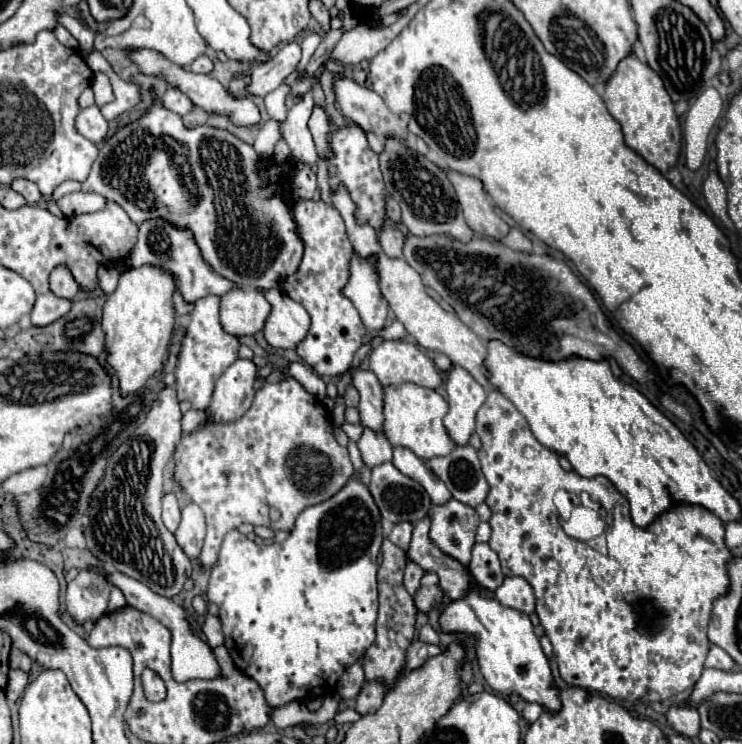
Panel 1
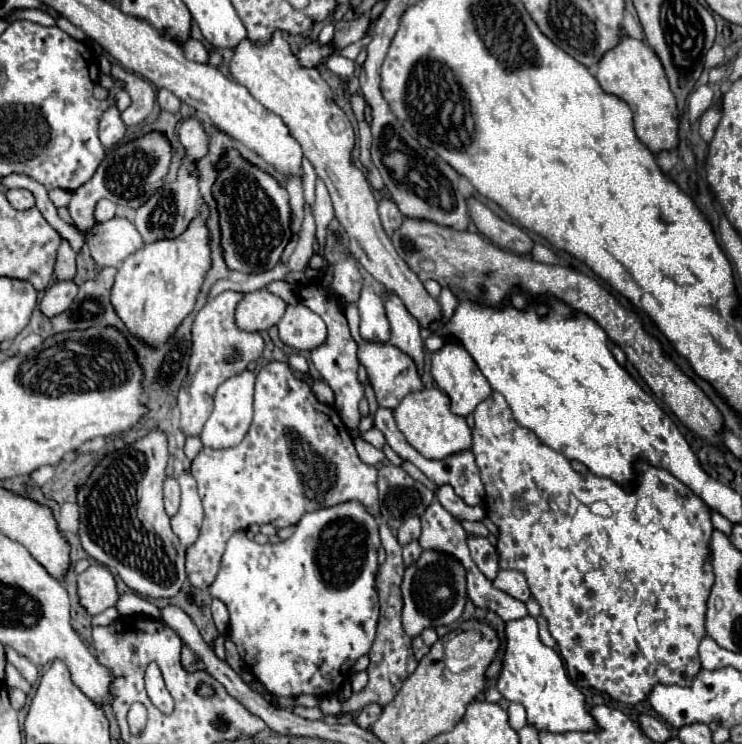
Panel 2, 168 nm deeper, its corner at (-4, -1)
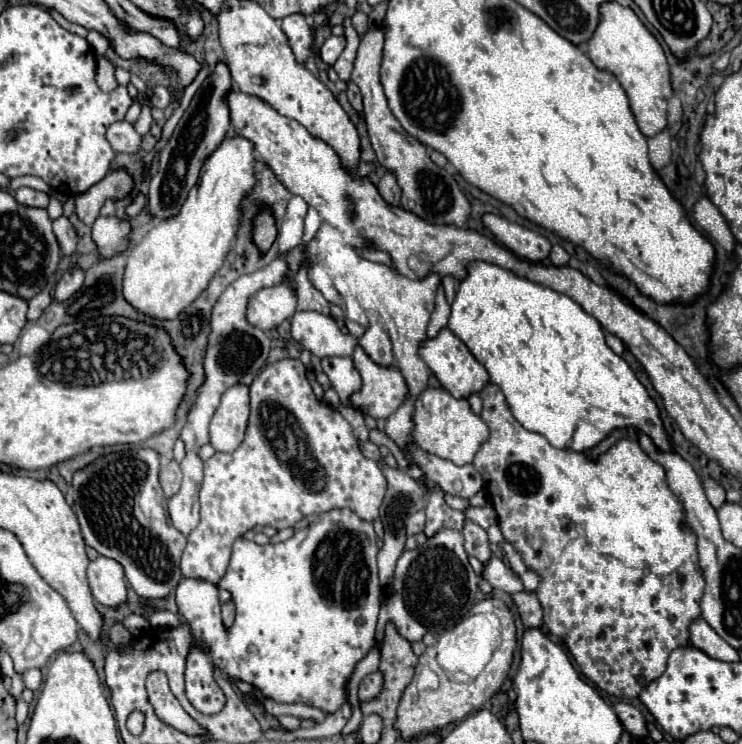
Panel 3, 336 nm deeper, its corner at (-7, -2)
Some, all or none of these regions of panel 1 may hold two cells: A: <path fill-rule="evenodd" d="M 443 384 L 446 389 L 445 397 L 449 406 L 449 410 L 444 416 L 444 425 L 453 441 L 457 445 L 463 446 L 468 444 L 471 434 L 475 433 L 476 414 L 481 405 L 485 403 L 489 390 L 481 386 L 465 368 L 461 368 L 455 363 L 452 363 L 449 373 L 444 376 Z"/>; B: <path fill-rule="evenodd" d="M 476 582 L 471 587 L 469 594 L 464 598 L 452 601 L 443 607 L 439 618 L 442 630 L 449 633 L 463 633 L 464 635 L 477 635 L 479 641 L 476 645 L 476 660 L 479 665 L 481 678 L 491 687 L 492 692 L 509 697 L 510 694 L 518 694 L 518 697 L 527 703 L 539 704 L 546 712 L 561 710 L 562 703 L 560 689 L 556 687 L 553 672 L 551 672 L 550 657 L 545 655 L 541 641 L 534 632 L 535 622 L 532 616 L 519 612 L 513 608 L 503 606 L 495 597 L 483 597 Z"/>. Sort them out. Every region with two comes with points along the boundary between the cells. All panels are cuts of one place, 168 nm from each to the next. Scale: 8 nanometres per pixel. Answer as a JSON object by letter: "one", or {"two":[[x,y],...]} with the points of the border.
{"A":"one","B":"one"}

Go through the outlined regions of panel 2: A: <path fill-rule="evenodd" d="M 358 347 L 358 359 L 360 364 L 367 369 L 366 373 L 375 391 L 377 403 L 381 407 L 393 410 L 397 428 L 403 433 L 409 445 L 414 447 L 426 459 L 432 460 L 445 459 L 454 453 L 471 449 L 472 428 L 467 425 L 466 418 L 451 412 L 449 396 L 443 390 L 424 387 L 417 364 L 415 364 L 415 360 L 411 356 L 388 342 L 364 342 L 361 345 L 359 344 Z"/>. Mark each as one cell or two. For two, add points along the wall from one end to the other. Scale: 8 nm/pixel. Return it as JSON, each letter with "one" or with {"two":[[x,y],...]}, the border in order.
{"A":{"two":[[424,388],[409,392],[391,409]]}}

